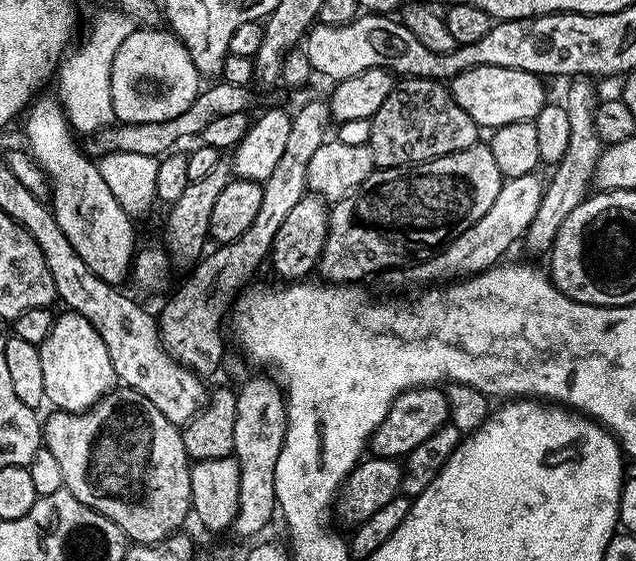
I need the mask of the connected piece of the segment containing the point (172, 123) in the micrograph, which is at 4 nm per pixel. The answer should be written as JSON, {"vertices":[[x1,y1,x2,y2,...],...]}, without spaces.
{"vertices":[[223,80,209,86,212,86,209,90,208,87,201,89,195,100,190,104,190,108,186,108,186,112,182,112,182,116,174,116,174,120,164,120,154,124,120,122,119,124,107,126,105,130,100,130,87,139,87,153,96,160,110,153,133,153,159,159,161,156,167,155,173,148,179,147,176,145,183,138,195,139,199,136,206,128,206,124,210,124,210,120,214,120,218,116,230,116,231,113,249,109,252,94,248,86,230,84]]}

